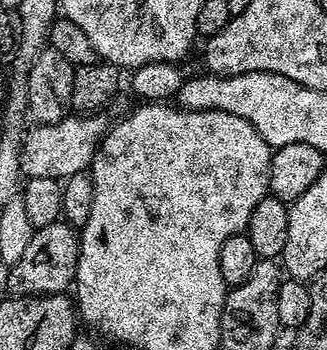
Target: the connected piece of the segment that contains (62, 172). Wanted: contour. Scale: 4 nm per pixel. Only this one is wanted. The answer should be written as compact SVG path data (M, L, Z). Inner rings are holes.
M70 113L57 123L42 123L34 126L34 131L26 130L21 140L21 173L25 179L31 177L51 177L64 180L75 173L86 170L93 162L93 154L107 130L107 122L101 113Z

